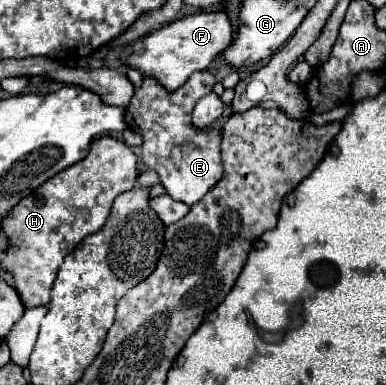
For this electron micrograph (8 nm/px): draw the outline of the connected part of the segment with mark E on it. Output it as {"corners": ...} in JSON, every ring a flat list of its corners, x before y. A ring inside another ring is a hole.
{"corners":[[197,71,175,91,167,91,155,77,143,77,143,83,135,89,131,103,125,109,125,123,131,131,143,137,143,165,159,173,165,191,185,205,197,203,223,173,221,167,221,131,199,129,191,121,195,103,213,91,217,83,209,71]]}

